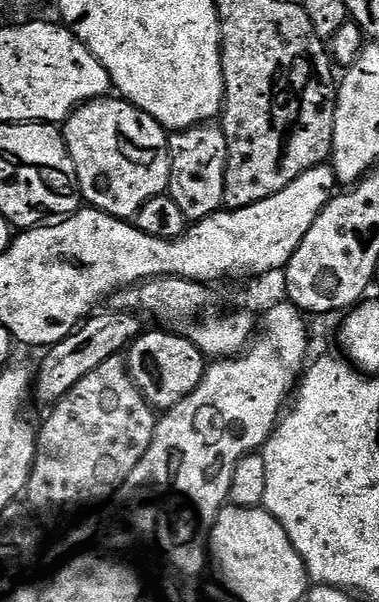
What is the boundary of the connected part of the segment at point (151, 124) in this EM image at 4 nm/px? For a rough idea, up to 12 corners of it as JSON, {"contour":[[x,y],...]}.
{"contour":[[121,97],[60,130],[78,190],[130,221],[167,194],[166,128]]}

